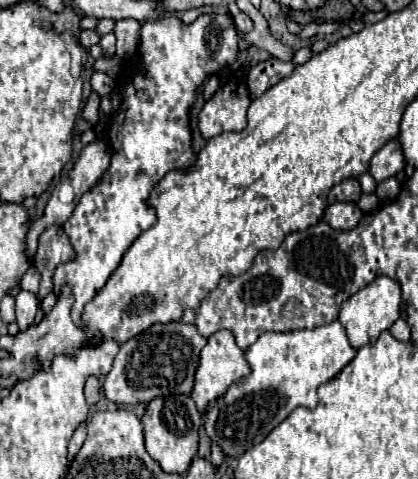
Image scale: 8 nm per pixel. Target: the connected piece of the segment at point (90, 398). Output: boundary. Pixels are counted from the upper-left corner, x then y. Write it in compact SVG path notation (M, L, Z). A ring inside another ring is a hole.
M90 376L90 378L86 380L86 390L84 390L84 394L86 394L86 402L88 402L88 404L96 404L96 402L100 400L100 380L98 380L96 376Z

